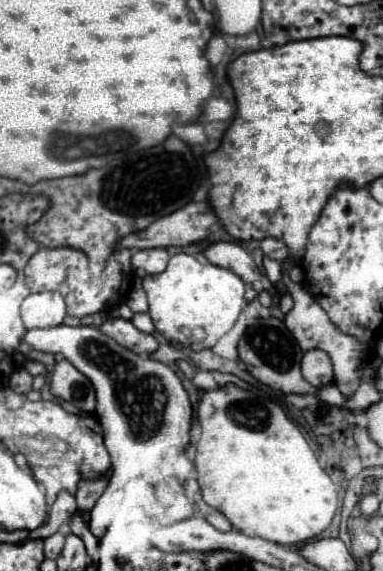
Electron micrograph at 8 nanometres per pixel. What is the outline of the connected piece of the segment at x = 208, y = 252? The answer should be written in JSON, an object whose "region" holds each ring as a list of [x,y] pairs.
{"region":[[[216,241],[216,243],[210,243],[202,255],[210,261],[210,263],[216,263],[224,269],[230,269],[234,271],[238,277],[242,277],[244,281],[252,283],[256,291],[262,291],[262,289],[268,289],[272,291],[274,285],[268,281],[268,277],[264,273],[260,273],[260,269],[256,267],[254,259],[250,257],[248,251],[244,251],[240,245],[236,243],[230,243],[230,241]]]}

